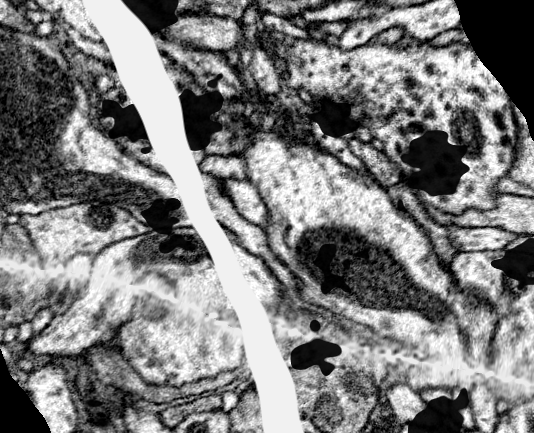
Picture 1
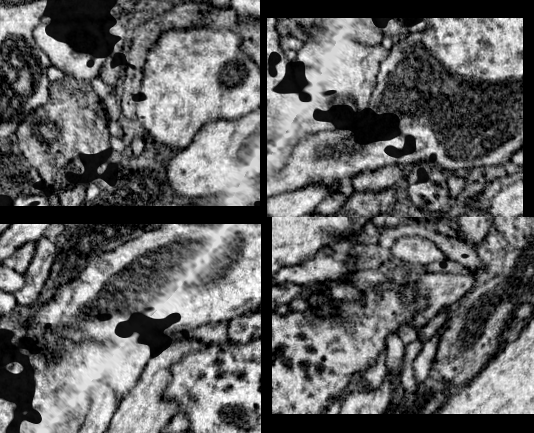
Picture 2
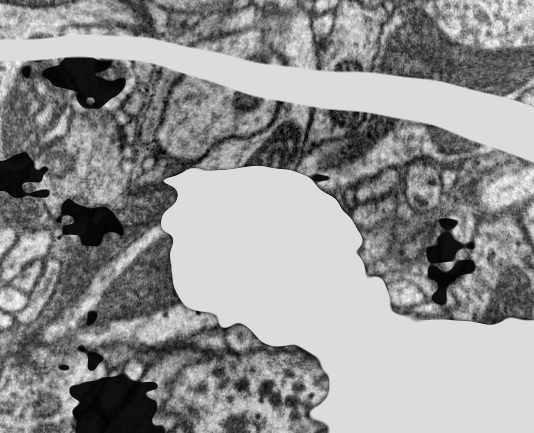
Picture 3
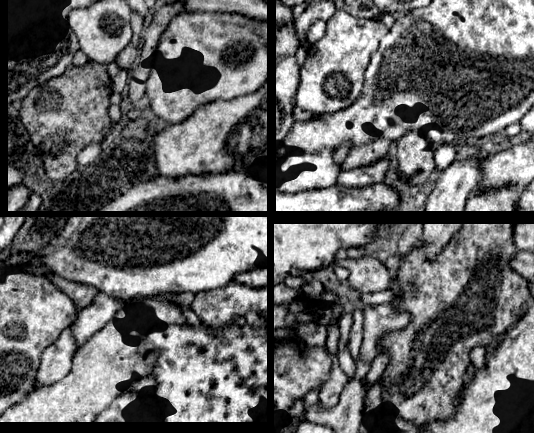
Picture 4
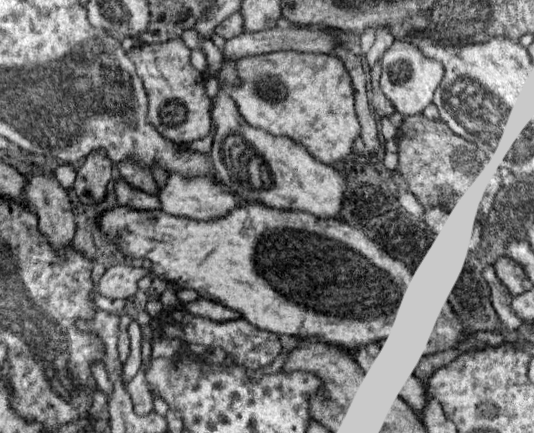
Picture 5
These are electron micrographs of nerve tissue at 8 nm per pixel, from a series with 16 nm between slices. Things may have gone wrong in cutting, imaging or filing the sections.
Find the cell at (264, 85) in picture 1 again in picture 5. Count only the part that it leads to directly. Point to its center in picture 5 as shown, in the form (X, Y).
(119, 281)

